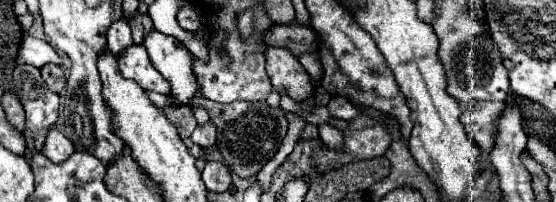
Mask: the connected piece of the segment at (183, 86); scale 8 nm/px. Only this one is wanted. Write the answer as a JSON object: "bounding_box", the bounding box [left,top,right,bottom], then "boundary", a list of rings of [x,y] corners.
{"bounding_box":[144,32,196,106],"boundary":[[[160,32],[148,34],[144,40],[152,66],[170,82],[170,96],[174,104],[186,106],[196,94],[196,76],[192,72],[192,56],[176,38],[164,36]]]}

